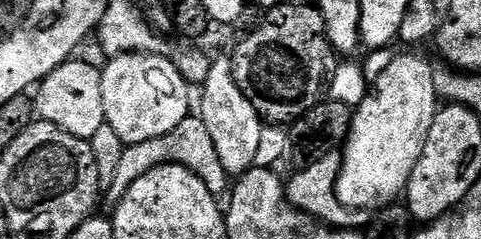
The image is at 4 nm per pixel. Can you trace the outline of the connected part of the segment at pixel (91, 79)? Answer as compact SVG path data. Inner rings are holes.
M67 60L64 65L57 66L47 78L38 83L36 114L41 121L56 124L64 132L88 140L96 136L101 126L106 125L104 98L100 96L102 71L90 62L74 61Z

